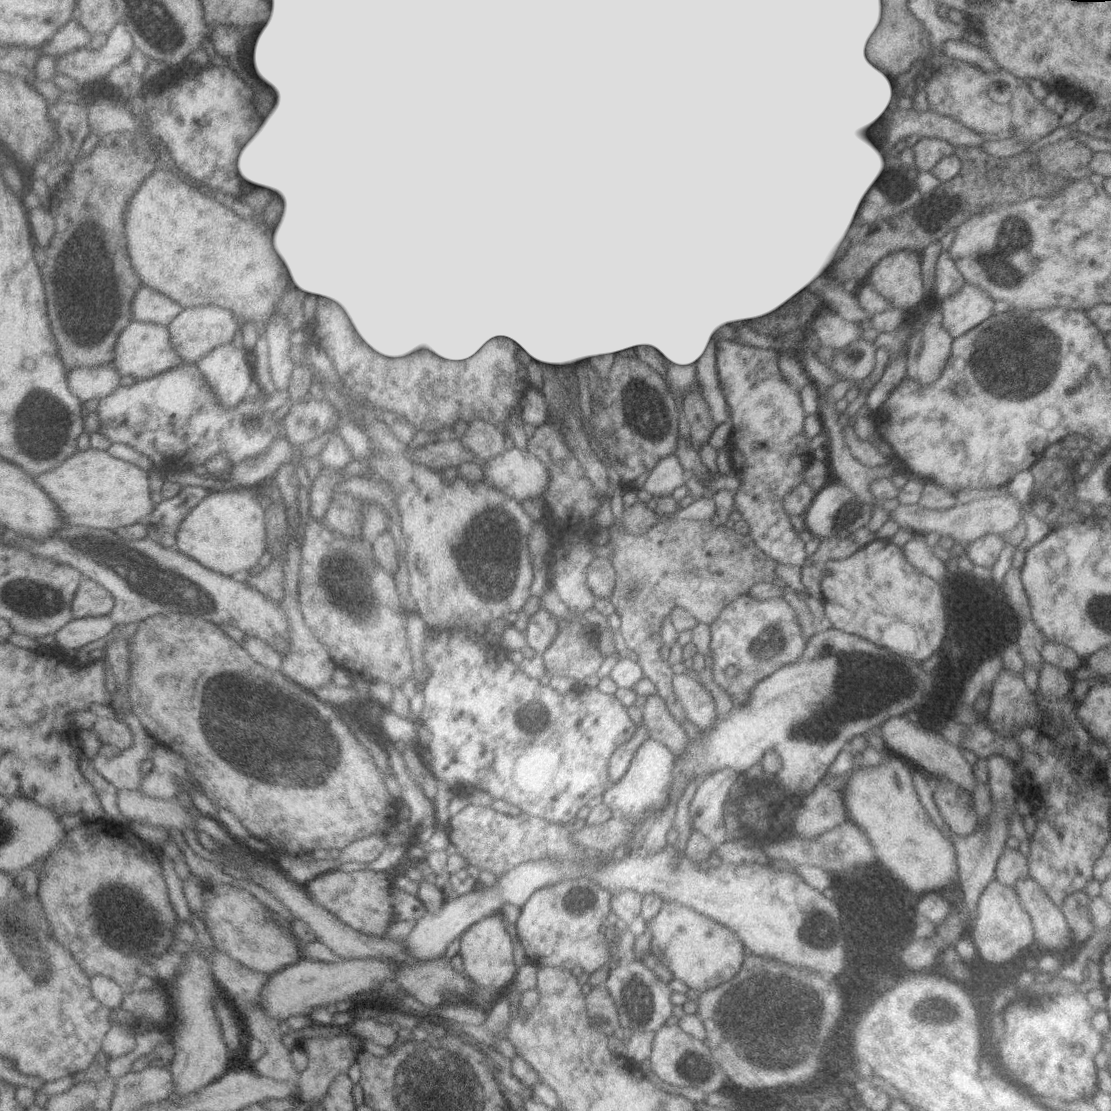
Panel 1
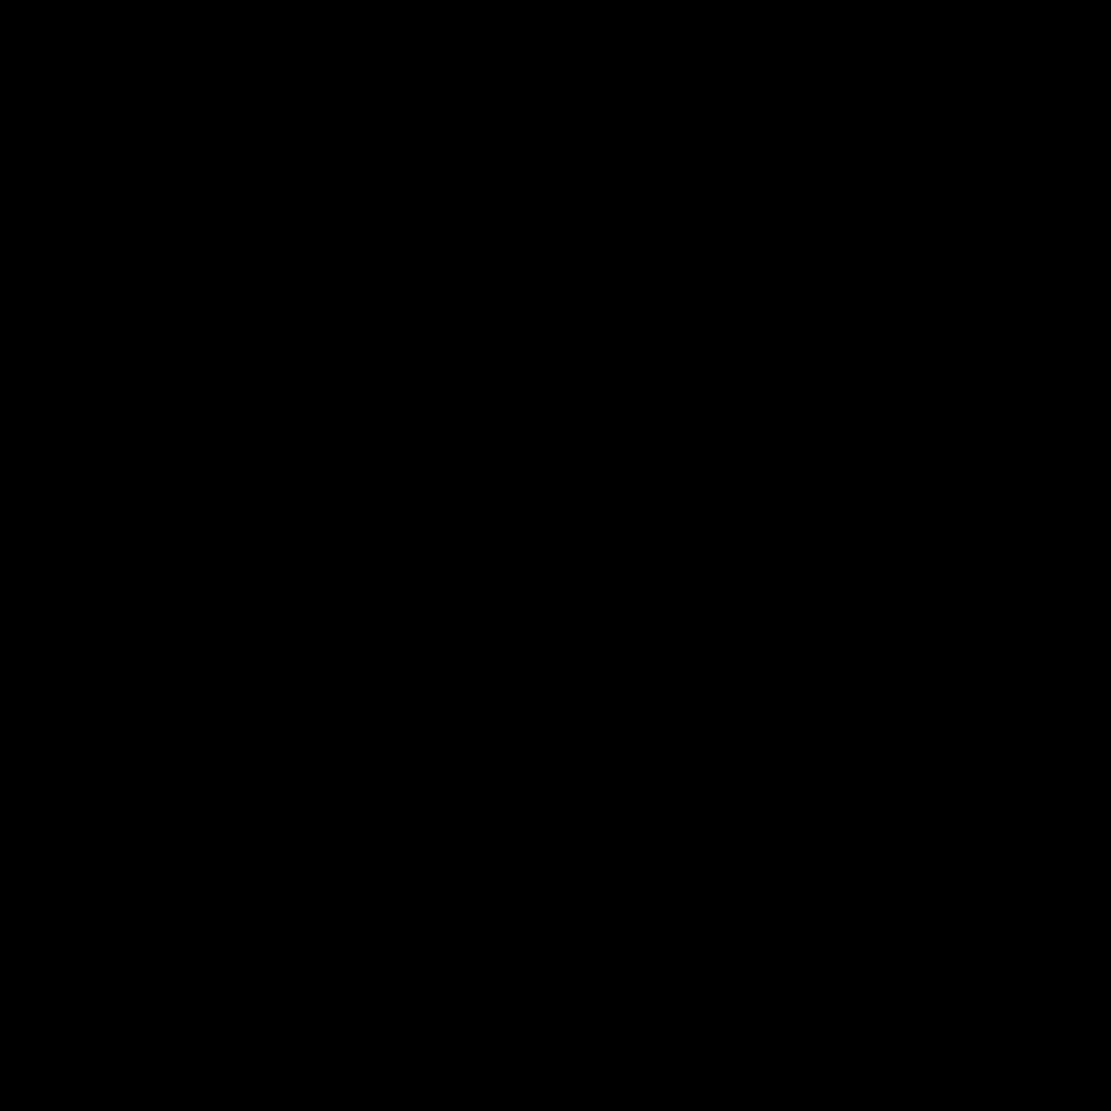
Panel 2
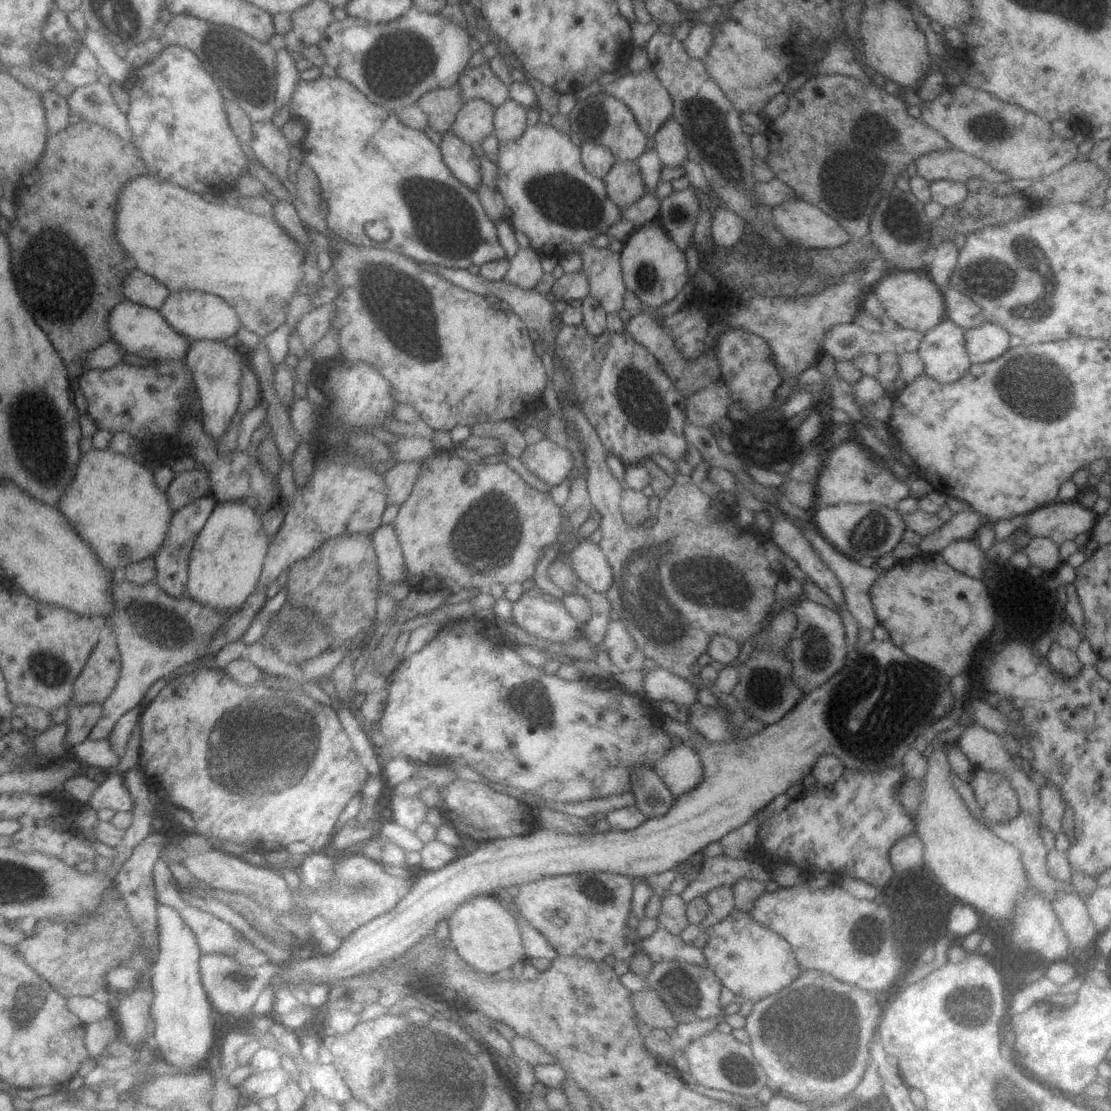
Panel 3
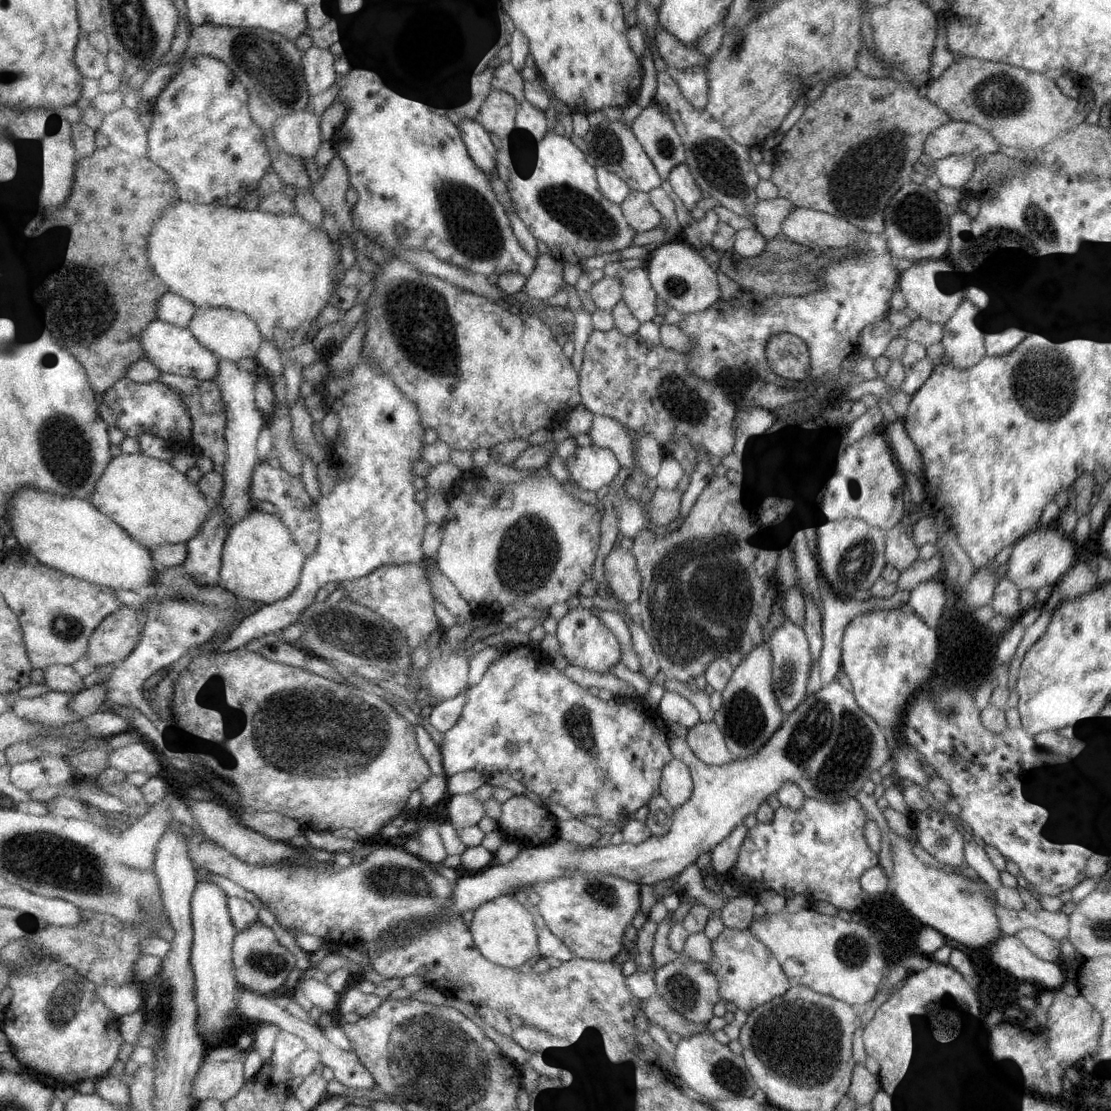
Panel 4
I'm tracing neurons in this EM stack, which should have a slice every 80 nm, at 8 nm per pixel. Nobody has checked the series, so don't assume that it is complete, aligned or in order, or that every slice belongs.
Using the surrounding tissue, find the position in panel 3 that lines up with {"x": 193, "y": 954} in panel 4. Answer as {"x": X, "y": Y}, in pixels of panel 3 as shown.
{"x": 157, "y": 969}

